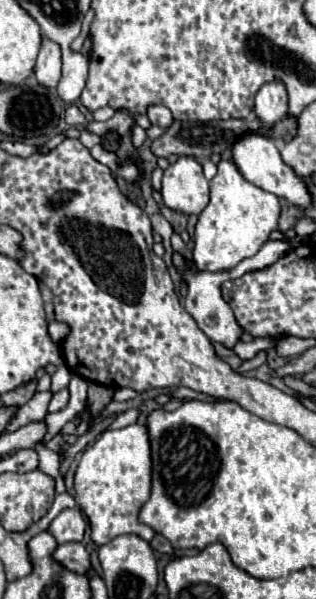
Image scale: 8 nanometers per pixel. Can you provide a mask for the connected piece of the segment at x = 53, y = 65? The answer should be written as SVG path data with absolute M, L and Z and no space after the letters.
M43 36L33 74L35 74L37 82L43 86L47 86L47 88L57 86L57 82L61 78L61 48L57 42Z

